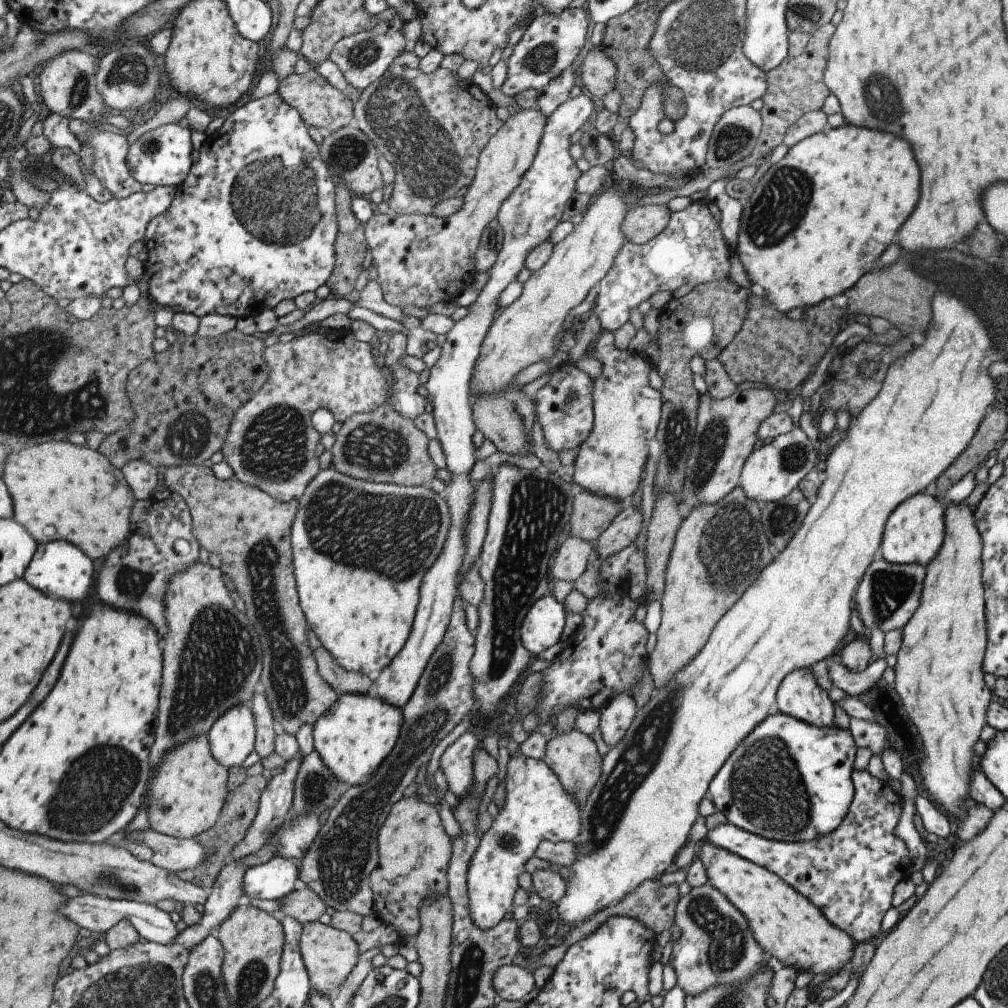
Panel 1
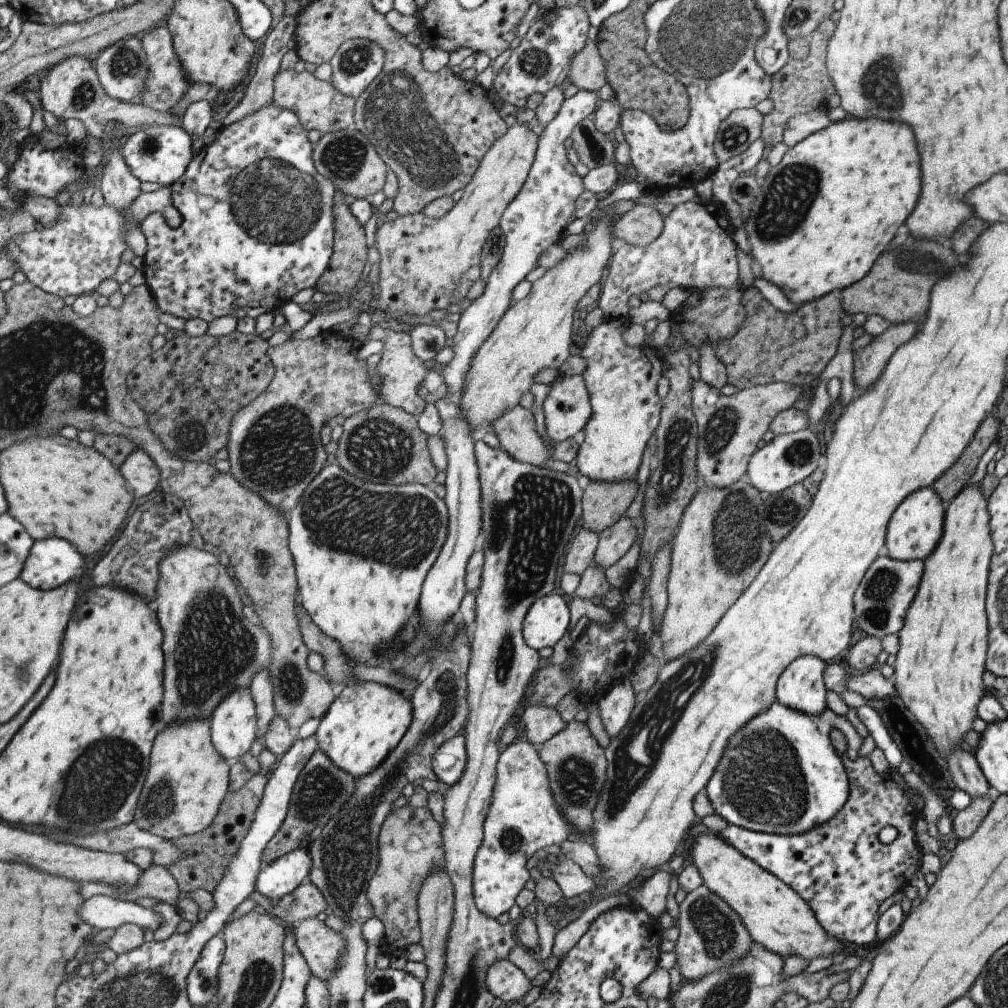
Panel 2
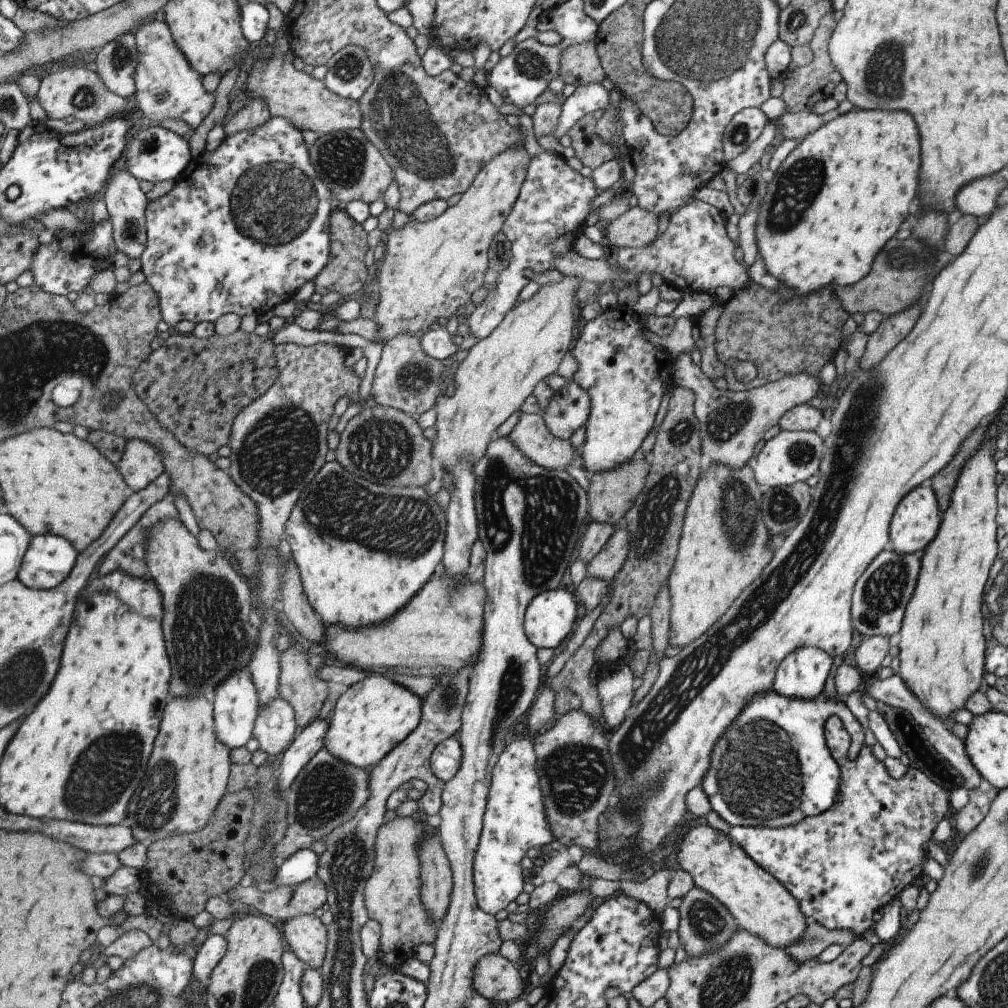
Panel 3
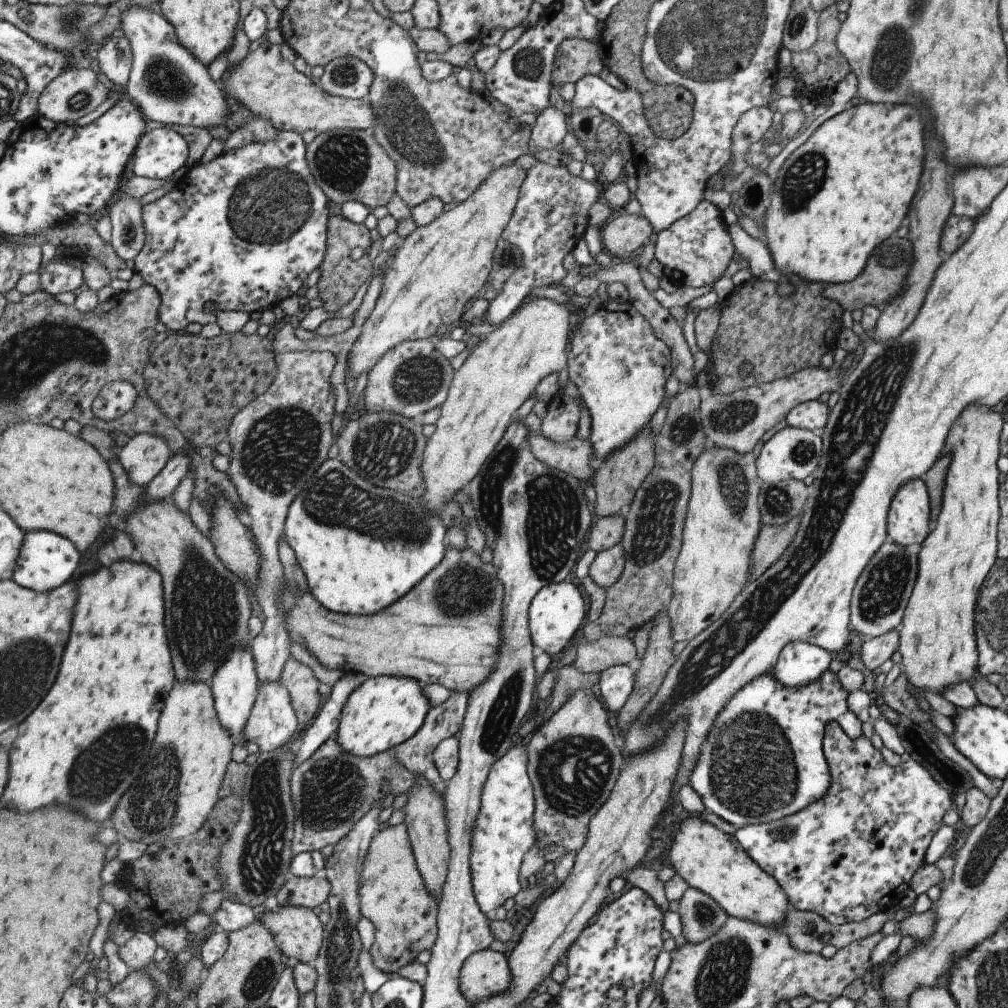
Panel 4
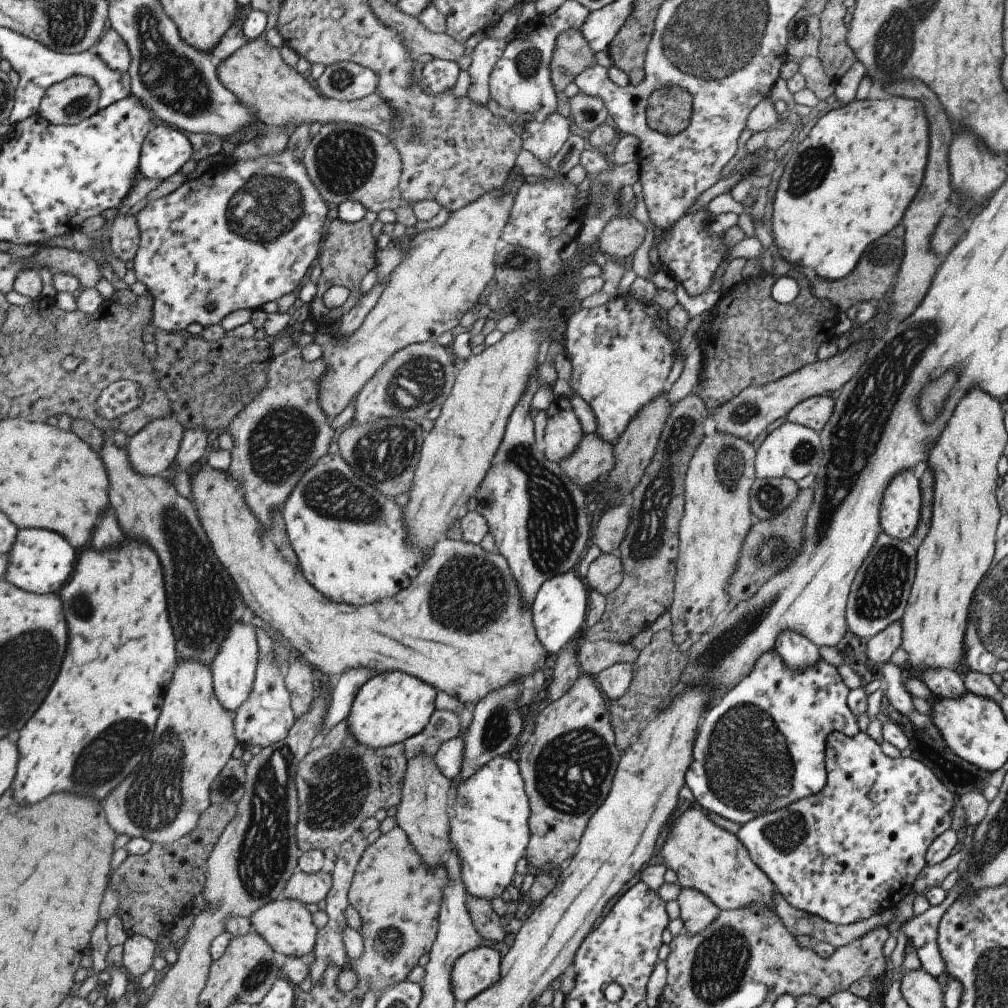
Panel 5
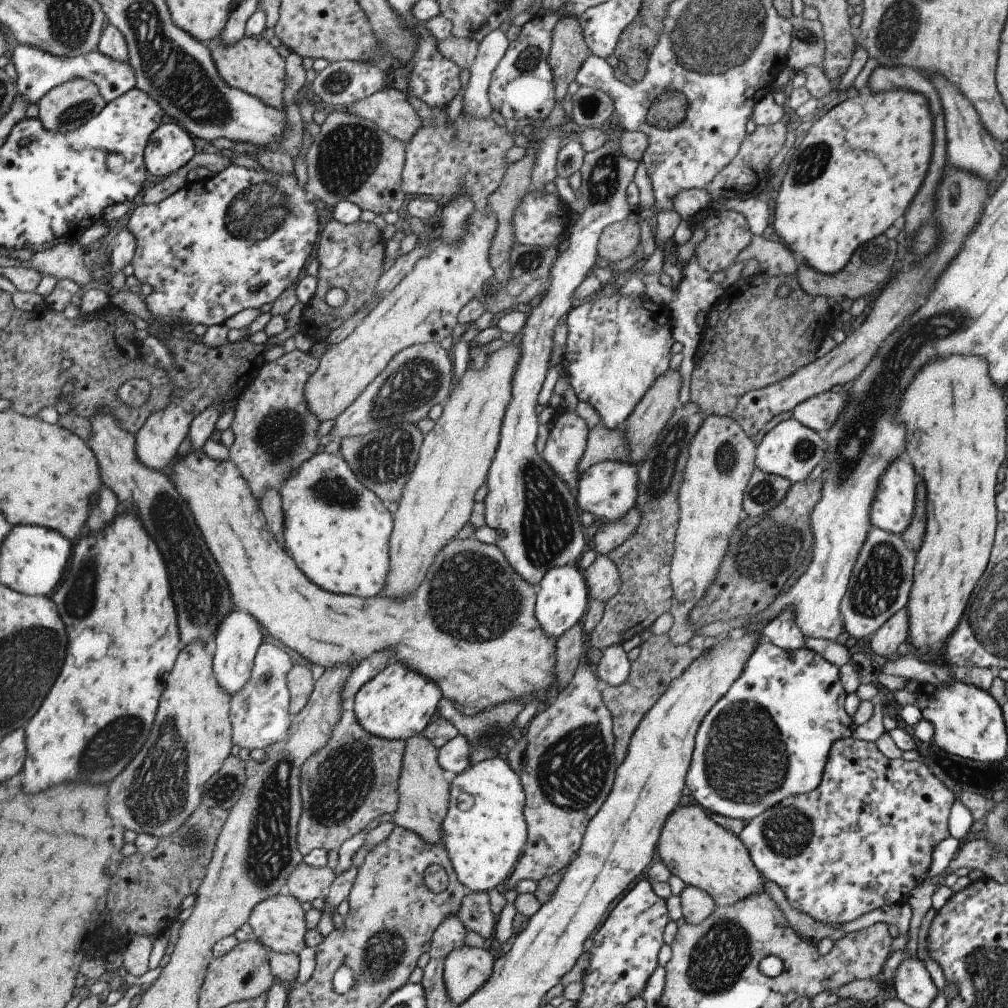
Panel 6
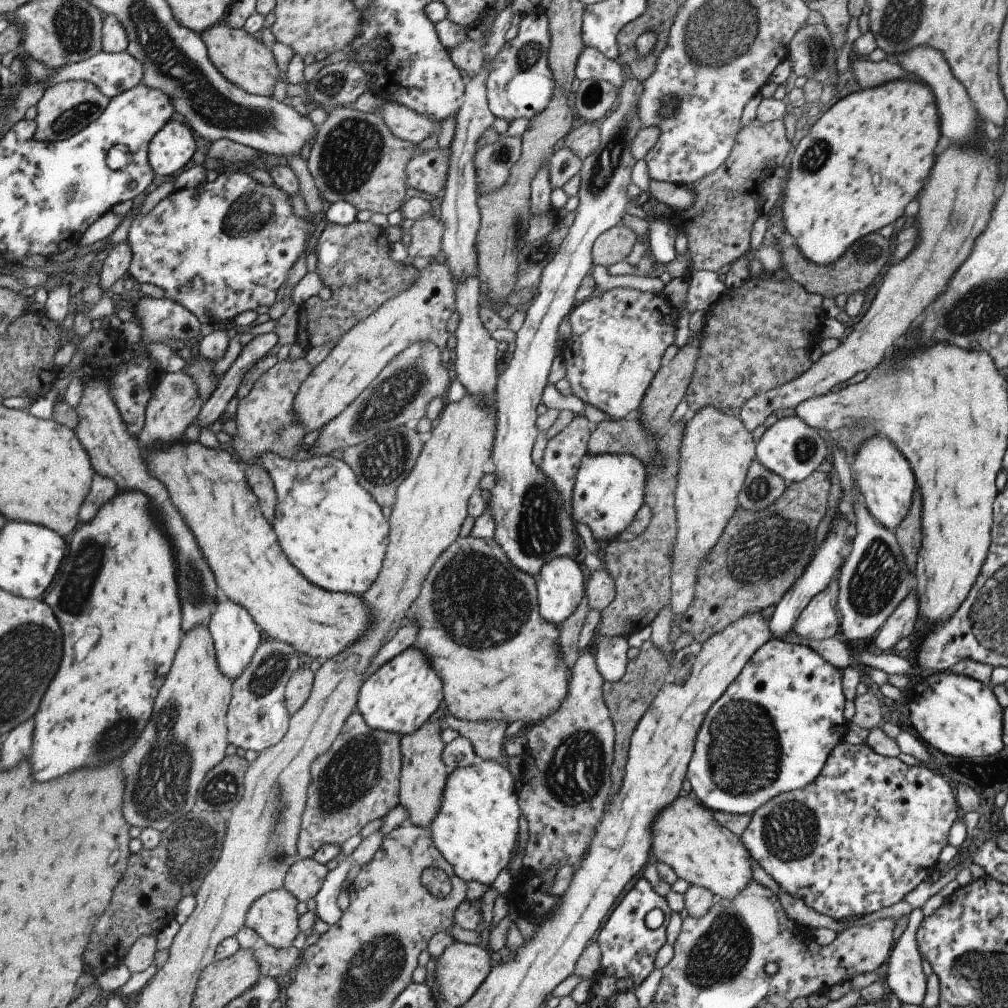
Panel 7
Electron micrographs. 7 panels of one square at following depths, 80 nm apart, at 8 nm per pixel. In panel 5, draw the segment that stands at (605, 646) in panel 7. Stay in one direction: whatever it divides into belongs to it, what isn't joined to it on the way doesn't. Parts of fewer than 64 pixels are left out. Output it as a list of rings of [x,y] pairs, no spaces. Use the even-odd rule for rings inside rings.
[[[619,662],[619,664],[611,664],[609,668],[601,670],[593,679],[605,701],[610,701],[623,696],[627,686],[631,684],[631,678],[633,678],[631,663]]]

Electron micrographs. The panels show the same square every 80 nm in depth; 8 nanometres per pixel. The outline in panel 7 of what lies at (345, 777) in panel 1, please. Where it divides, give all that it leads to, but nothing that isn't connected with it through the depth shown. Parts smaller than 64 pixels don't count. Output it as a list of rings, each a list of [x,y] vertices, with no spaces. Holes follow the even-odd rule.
[[[411,645],[366,677],[358,692],[356,709],[367,726],[401,736],[418,729],[439,708],[442,680],[427,658],[422,650]]]

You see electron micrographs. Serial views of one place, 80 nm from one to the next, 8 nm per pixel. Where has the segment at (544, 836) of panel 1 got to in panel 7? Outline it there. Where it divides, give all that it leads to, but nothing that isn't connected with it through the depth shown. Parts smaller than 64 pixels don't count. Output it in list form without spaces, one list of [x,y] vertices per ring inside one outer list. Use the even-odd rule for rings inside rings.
[[[479,760],[471,766],[459,767],[446,776],[440,798],[439,810],[428,828],[439,854],[452,866],[453,872],[463,882],[475,880],[485,886],[495,880],[497,873],[507,866],[517,848],[517,818],[520,810],[517,802],[517,782],[505,766],[493,761]]]

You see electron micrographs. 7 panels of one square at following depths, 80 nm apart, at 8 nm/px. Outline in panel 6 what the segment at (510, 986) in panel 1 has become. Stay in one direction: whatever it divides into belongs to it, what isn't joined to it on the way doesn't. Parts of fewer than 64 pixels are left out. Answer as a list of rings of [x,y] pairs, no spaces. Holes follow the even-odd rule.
[[[461,945],[447,953],[442,981],[453,1006],[465,1002],[489,978],[494,963],[489,951]]]

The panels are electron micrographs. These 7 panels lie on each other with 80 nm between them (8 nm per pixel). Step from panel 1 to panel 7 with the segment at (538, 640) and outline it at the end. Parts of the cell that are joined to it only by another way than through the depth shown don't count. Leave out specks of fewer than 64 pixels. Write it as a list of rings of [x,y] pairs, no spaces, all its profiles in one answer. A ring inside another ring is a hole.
[[[557,555],[543,563],[535,579],[538,613],[543,620],[559,627],[560,622],[563,622],[577,608],[581,597],[584,596],[584,569],[571,557]]]

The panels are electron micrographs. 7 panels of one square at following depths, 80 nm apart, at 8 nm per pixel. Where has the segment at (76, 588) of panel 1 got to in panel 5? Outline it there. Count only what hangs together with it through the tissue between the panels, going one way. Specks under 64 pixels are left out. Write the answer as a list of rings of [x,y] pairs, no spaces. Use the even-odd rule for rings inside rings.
[[[21,530],[9,554],[9,564],[4,578],[16,587],[37,594],[57,592],[69,578],[75,562],[75,550],[65,538],[51,530]]]

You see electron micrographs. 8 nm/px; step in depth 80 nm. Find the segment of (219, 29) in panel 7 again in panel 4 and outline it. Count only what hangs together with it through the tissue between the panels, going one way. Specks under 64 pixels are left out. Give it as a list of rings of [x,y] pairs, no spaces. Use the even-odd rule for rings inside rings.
[[[266,39],[255,50],[251,50],[249,54],[241,60],[240,66],[235,64],[233,68],[225,70],[221,74],[219,87],[223,88],[229,101],[239,102],[254,116],[265,116],[269,118],[271,125],[278,130],[291,130],[299,135],[306,130],[314,130],[316,133],[323,133],[329,130],[337,129],[363,129],[370,130],[373,126],[373,110],[369,106],[369,102],[363,99],[345,99],[343,97],[331,96],[327,92],[323,92],[317,85],[317,81],[313,80],[307,73],[299,73],[292,64],[280,58],[281,44],[271,44]]]

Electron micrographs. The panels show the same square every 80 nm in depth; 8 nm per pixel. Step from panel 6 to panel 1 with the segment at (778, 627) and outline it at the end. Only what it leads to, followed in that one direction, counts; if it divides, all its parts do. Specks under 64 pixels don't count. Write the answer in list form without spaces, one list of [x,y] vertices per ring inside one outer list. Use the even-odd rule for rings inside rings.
[[[809,667],[791,670],[775,694],[775,710],[813,726],[835,726],[833,701],[817,686]]]

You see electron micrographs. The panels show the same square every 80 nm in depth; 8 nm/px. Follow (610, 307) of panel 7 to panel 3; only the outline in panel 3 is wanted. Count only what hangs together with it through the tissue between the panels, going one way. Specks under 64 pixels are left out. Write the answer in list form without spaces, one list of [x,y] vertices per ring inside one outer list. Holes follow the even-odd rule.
[[[617,303],[615,308],[601,311],[597,318],[585,322],[579,338],[575,340],[570,351],[577,360],[577,370],[572,380],[587,392],[590,403],[588,418],[583,425],[585,441],[579,450],[579,465],[583,470],[593,474],[607,472],[625,462],[635,460],[635,452],[650,432],[663,392],[670,384],[670,357],[664,350],[655,348],[647,342],[644,328],[645,325],[631,307]]]

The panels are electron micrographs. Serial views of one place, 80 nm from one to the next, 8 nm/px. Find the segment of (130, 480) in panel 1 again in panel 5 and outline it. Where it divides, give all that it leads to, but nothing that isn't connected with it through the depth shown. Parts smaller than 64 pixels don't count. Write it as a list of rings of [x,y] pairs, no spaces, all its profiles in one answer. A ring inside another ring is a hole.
[[[171,414],[169,418],[151,420],[139,432],[127,438],[125,452],[131,468],[139,476],[161,474],[177,454],[183,431],[183,426]]]

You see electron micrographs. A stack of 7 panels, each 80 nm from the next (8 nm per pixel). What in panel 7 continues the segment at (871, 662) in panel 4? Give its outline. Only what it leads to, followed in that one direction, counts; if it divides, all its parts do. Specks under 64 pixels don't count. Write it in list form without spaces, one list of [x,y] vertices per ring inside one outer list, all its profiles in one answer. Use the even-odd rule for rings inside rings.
[[[911,590],[902,598],[896,609],[887,617],[887,620],[884,620],[877,631],[877,635],[873,636],[875,646],[882,652],[891,650],[898,640],[911,634],[917,617],[918,600]]]

